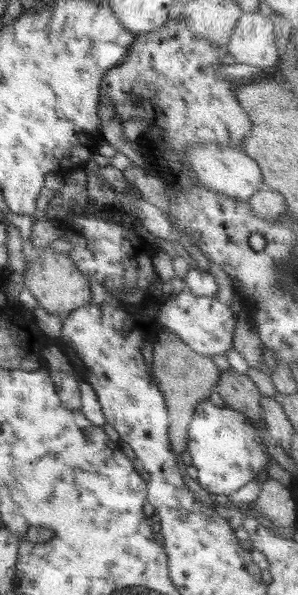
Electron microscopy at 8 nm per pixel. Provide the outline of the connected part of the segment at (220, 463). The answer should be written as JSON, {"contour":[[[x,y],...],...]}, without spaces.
{"contour":[[[210,399],[196,406],[188,439],[187,452],[198,469],[198,484],[208,493],[230,495],[268,468],[270,458],[250,422],[228,406],[215,406]]]}

